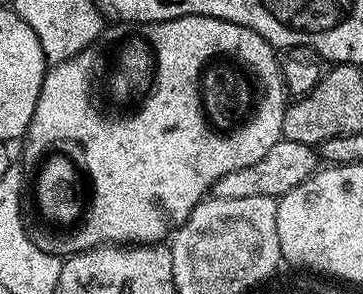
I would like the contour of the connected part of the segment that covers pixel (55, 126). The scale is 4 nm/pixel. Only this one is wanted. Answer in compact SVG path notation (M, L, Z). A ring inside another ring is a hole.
M179 16L173 20L164 20L161 24L147 25L146 32L146 39L152 45L156 58L156 78L150 91L143 97L144 105L133 116L103 116L96 109L92 101L91 51L79 52L74 58L66 58L51 65L44 73L38 106L34 106L34 118L30 118L28 131L22 137L24 160L32 164L49 154L63 153L79 165L82 172L84 167L92 183L92 205L87 205L78 226L65 231L61 240L41 239L39 246L43 252L67 258L73 252L85 252L87 248L99 248L101 244L127 246L161 243L169 234L175 233L197 204L211 193L222 174L230 174L230 170L242 170L242 166L251 166L258 162L258 158L266 158L274 142L281 140L284 135L282 118L286 118L290 97L288 89L284 87L281 57L277 49L266 42L266 38L262 38L262 34L254 34L254 30L246 30L246 26L209 16ZM204 48L221 52L224 55L221 57L246 70L258 93L254 107L244 123L227 134L208 123L204 105L200 102L198 73L206 64Z

